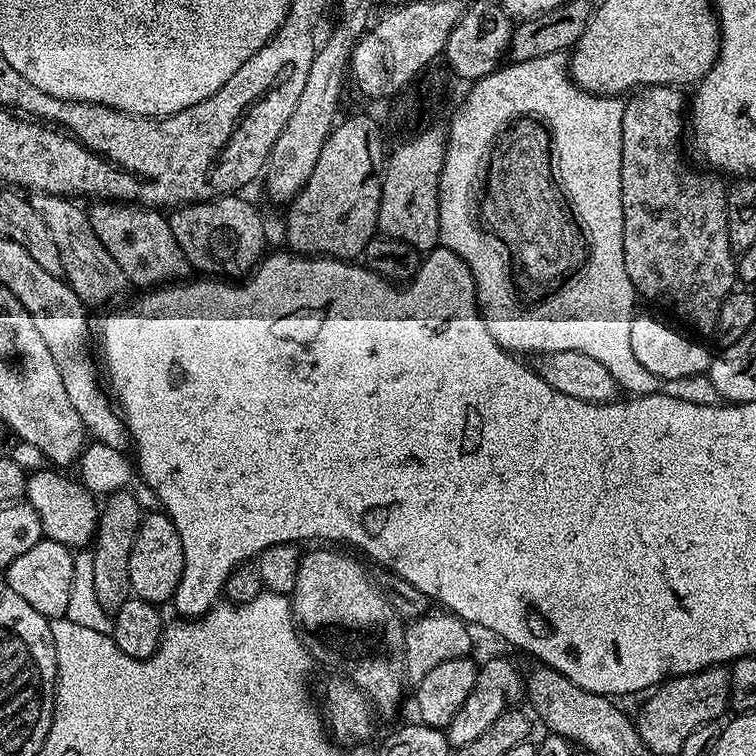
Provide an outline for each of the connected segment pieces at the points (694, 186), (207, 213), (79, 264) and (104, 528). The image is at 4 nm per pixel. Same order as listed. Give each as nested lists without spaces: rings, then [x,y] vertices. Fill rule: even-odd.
[[[655,84],[652,88],[641,88],[627,97],[622,114],[622,170],[620,171],[620,189],[622,190],[622,258],[626,262],[626,274],[630,274],[630,282],[637,293],[644,296],[652,304],[673,312],[680,320],[685,320],[692,328],[700,332],[717,331],[720,323],[720,311],[724,300],[733,292],[738,277],[734,267],[734,253],[730,246],[730,230],[728,229],[728,188],[719,175],[711,171],[691,172],[680,157],[680,135],[686,132],[686,96],[679,87],[671,84]]]
[[[229,194],[197,204],[182,204],[168,216],[168,225],[174,238],[178,238],[178,246],[182,246],[182,254],[195,271],[200,271],[197,273],[212,274],[215,268],[224,268],[225,277],[240,278],[264,259],[264,220],[259,210],[242,197]]]
[[[32,192],[30,199],[38,214],[42,214],[42,222],[46,222],[46,227],[58,246],[58,254],[62,254],[63,279],[67,280],[85,305],[92,306],[92,303],[112,300],[124,287],[129,287],[130,281],[122,274],[118,262],[110,258],[106,246],[98,242],[88,221],[87,211],[83,207],[80,209],[75,199],[55,196],[49,192]]]
[[[116,490],[109,496],[112,497],[99,509],[94,539],[90,544],[90,549],[92,548],[92,596],[96,599],[95,607],[97,609],[115,614],[122,606],[122,602],[133,599],[130,586],[130,550],[134,550],[134,538],[140,529],[142,507],[131,491]]]

